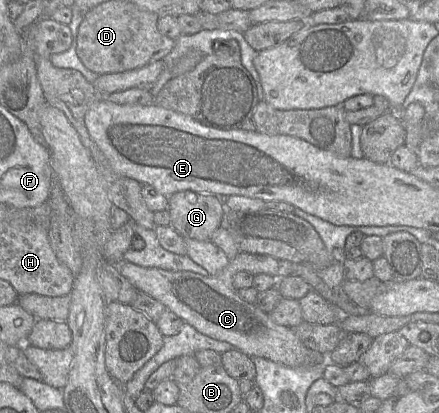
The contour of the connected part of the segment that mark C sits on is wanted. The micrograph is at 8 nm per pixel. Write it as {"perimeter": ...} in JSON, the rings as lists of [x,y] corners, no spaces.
{"perimeter":[[[240,252],[230,259],[227,266],[217,275],[208,276],[191,271],[143,267],[129,262],[119,264],[118,271],[140,293],[148,294],[160,301],[200,333],[226,341],[250,357],[263,357],[289,367],[315,365],[308,362],[309,348],[301,342],[294,328],[275,323],[269,314],[256,304],[243,300],[234,287],[233,277],[239,271],[248,271],[253,275],[281,274],[279,260],[272,256]]]}

